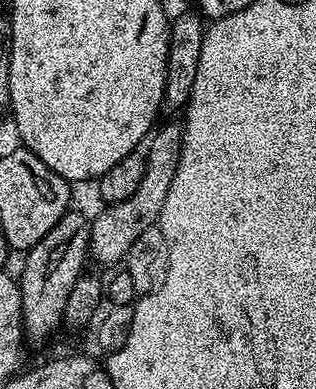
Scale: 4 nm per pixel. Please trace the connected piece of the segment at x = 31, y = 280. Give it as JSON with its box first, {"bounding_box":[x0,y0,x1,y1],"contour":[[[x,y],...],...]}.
{"bounding_box":[18,210,91,340],"contour":[[[67,210],[36,242],[36,246],[25,253],[22,264],[22,276],[18,280],[20,298],[22,299],[22,326],[27,337],[34,340],[46,340],[57,328],[63,327],[62,315],[64,306],[68,306],[68,294],[72,294],[72,286],[84,274],[82,268],[88,264],[90,251],[90,226],[91,221],[85,220],[75,210]]]}

